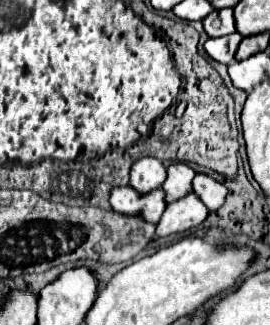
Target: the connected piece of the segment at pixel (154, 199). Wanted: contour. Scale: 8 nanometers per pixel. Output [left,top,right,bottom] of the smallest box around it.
[109,187,165,223]

